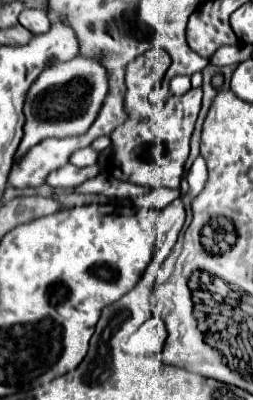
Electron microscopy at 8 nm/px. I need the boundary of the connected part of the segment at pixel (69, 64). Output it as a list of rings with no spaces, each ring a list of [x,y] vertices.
[[[74,57],[70,61],[50,61],[46,69],[38,75],[34,85],[26,93],[24,101],[24,137],[16,151],[16,161],[20,161],[28,149],[50,137],[76,137],[90,129],[96,121],[98,111],[104,105],[106,93],[110,89],[106,67],[94,57]]]

